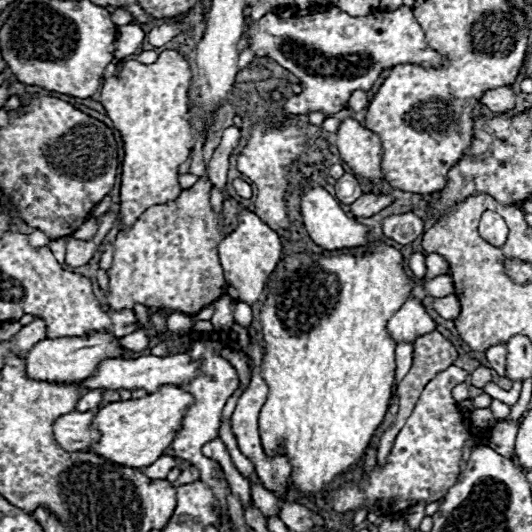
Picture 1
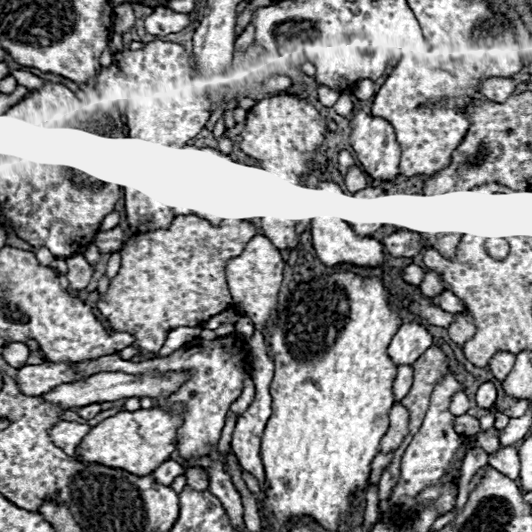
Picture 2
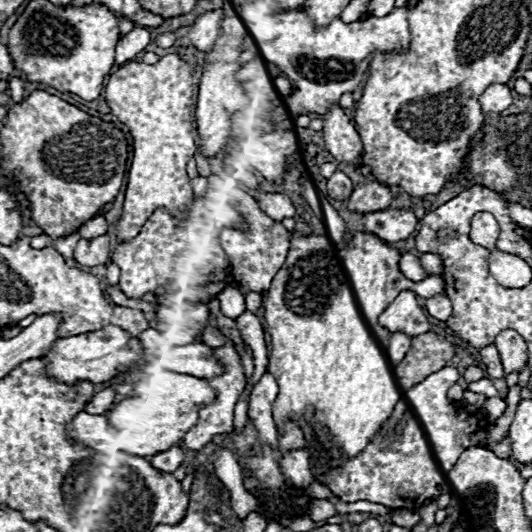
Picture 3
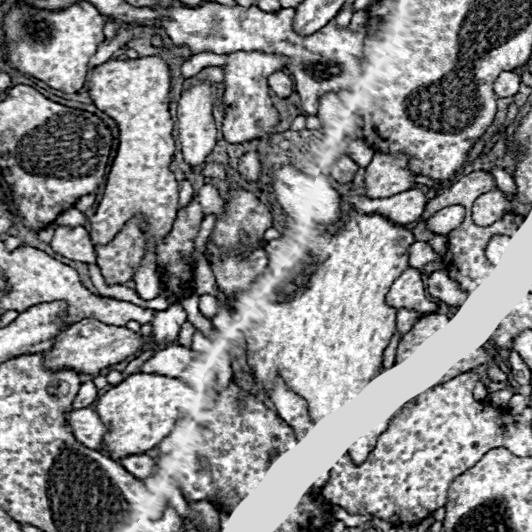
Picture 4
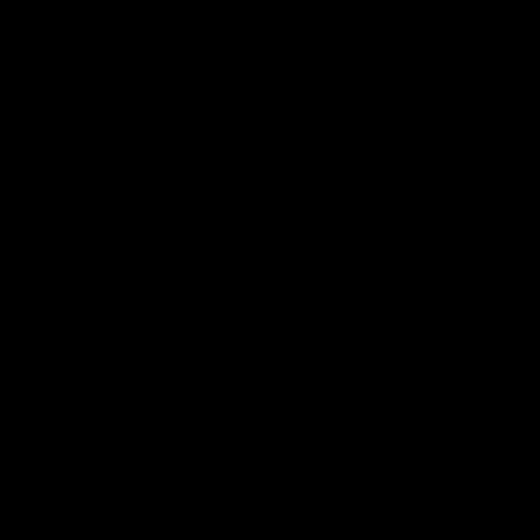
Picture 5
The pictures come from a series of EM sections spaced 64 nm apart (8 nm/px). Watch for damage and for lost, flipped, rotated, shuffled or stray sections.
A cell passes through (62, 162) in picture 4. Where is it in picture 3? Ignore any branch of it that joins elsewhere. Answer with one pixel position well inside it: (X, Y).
(69, 164)

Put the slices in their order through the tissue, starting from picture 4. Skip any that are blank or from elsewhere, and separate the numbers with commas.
4, 3, 1, 2

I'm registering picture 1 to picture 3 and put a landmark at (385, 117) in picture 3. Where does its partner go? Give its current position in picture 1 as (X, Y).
(395, 116)

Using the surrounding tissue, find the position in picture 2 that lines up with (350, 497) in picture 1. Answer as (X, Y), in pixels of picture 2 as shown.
(354, 516)

